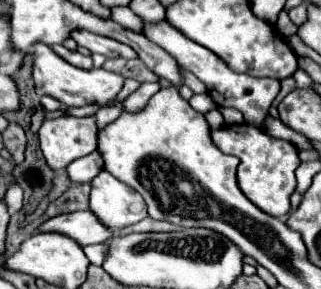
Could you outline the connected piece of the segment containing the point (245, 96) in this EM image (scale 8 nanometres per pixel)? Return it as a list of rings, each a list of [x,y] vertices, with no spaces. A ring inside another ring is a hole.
[[[166,19],[160,21],[160,23],[144,23],[142,27],[142,35],[148,37],[152,43],[156,43],[158,47],[162,47],[166,53],[170,53],[176,63],[182,67],[182,69],[188,69],[192,71],[208,89],[208,95],[212,97],[212,101],[218,105],[218,107],[232,107],[232,109],[238,109],[246,123],[250,125],[256,125],[260,127],[264,117],[268,115],[268,107],[272,105],[274,97],[278,95],[280,91],[280,81],[278,79],[270,79],[270,77],[264,77],[264,79],[258,79],[258,77],[252,77],[252,75],[242,75],[242,73],[236,73],[232,69],[228,69],[228,65],[224,65],[210,49],[194,43],[192,39],[184,37],[178,29],[174,29]]]

